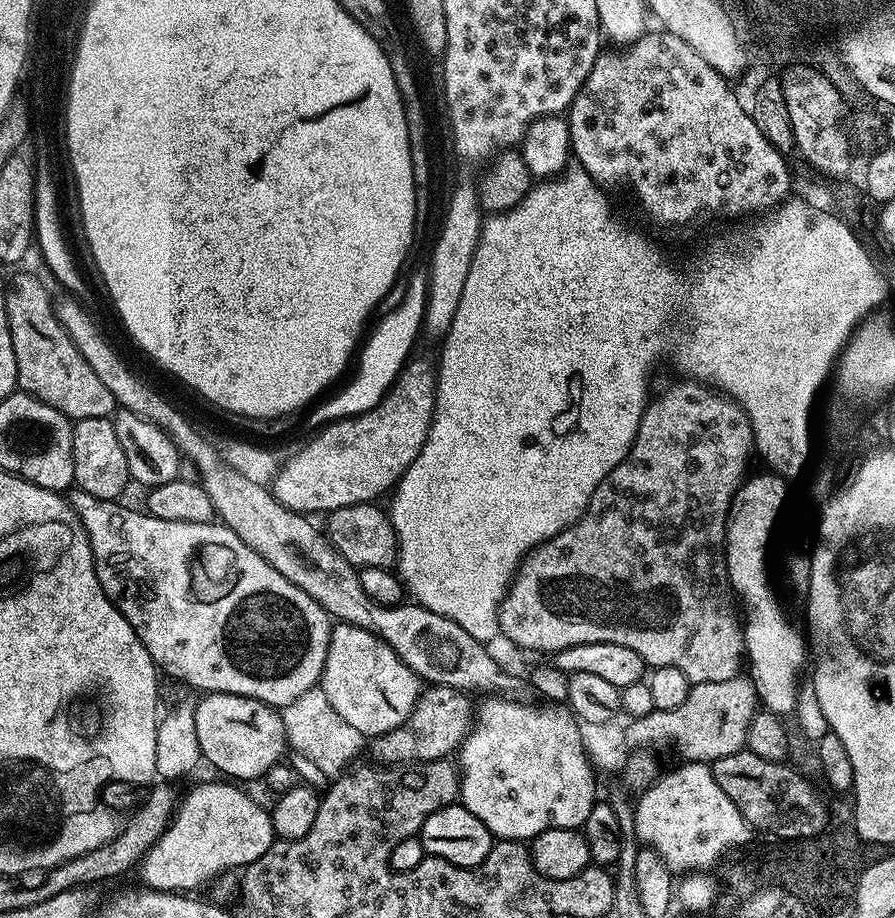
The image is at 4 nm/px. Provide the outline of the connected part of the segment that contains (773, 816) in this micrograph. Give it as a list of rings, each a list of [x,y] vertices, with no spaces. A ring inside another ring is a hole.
[[[741,750],[734,754],[726,754],[726,758],[711,761],[712,777],[718,786],[722,786],[722,794],[730,798],[738,806],[745,820],[750,818],[765,828],[780,832],[780,835],[800,836],[800,833],[817,832],[826,828],[829,823],[828,812],[820,801],[820,796],[803,780],[795,767],[778,760],[758,758],[758,754]]]

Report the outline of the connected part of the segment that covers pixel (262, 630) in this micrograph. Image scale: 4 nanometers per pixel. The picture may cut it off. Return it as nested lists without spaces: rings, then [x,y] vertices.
[[[76,488],[67,493],[66,499],[71,504],[73,510],[78,514],[82,526],[88,535],[88,541],[92,547],[92,557],[96,563],[96,573],[98,582],[102,590],[112,599],[112,603],[126,618],[128,627],[134,629],[142,646],[150,654],[150,658],[156,663],[157,669],[168,676],[173,676],[176,680],[181,680],[184,684],[189,684],[192,688],[197,688],[197,693],[211,694],[213,692],[225,692],[226,694],[238,694],[239,696],[252,696],[255,700],[260,700],[263,704],[268,704],[272,708],[282,710],[290,702],[302,698],[312,688],[320,683],[320,675],[324,673],[324,663],[328,647],[332,641],[333,621],[330,619],[327,610],[321,604],[314,602],[306,590],[298,590],[290,578],[278,574],[266,558],[262,558],[234,530],[230,530],[225,524],[219,522],[166,522],[162,518],[149,516],[143,510],[135,512],[132,508],[127,508],[124,502],[115,500],[103,500],[94,498],[94,494],[86,494],[86,490]]]

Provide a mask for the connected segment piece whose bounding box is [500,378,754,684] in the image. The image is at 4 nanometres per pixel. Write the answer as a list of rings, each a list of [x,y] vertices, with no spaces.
[[[684,378],[681,384],[670,385],[665,392],[660,392],[657,396],[655,393],[644,408],[631,450],[596,487],[592,501],[579,520],[558,533],[554,539],[533,548],[524,557],[512,581],[512,587],[500,604],[500,631],[503,639],[508,639],[520,648],[529,648],[532,652],[549,654],[561,652],[570,646],[614,642],[614,646],[627,646],[634,650],[634,654],[638,654],[638,658],[642,658],[649,669],[674,666],[674,670],[682,670],[682,674],[686,674],[691,684],[726,682],[741,675],[742,661],[746,656],[744,629],[737,605],[734,603],[734,593],[728,583],[728,566],[724,563],[724,525],[728,523],[728,510],[732,505],[733,494],[745,477],[744,470],[751,456],[754,456],[752,427],[744,409],[731,396],[692,378]]]

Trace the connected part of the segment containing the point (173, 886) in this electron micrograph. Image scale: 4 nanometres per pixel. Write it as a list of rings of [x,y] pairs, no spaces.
[[[224,782],[228,784],[200,784],[197,788],[192,788],[184,797],[179,797],[178,803],[175,805],[171,819],[168,821],[168,828],[161,834],[156,842],[147,853],[145,853],[143,860],[138,865],[138,873],[145,880],[149,889],[157,892],[175,892],[177,894],[188,894],[193,890],[191,888],[200,888],[207,880],[212,880],[215,876],[223,874],[227,868],[237,868],[237,870],[243,869],[250,862],[254,862],[258,858],[262,858],[262,854],[266,854],[266,850],[270,850],[272,841],[274,839],[274,833],[272,831],[272,817],[267,807],[263,808],[258,801],[252,796],[247,796],[243,792],[243,787],[237,786],[232,782]]]

